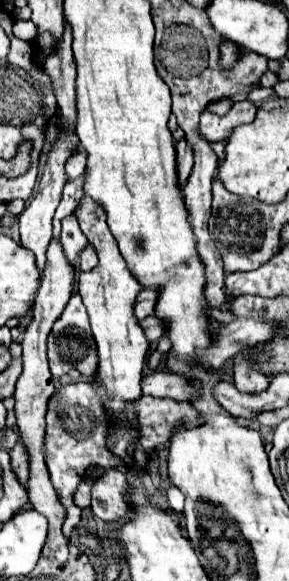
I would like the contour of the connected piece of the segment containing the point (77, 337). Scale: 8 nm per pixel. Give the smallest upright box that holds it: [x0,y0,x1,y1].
[48,291,98,379]

